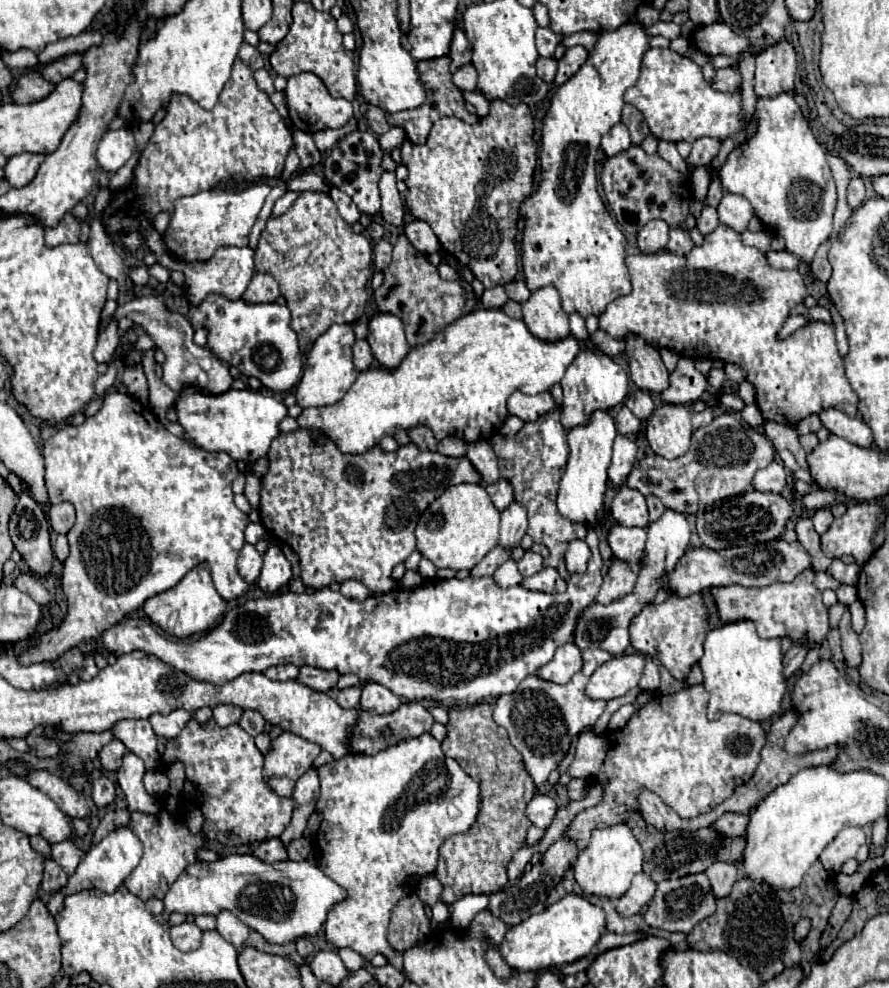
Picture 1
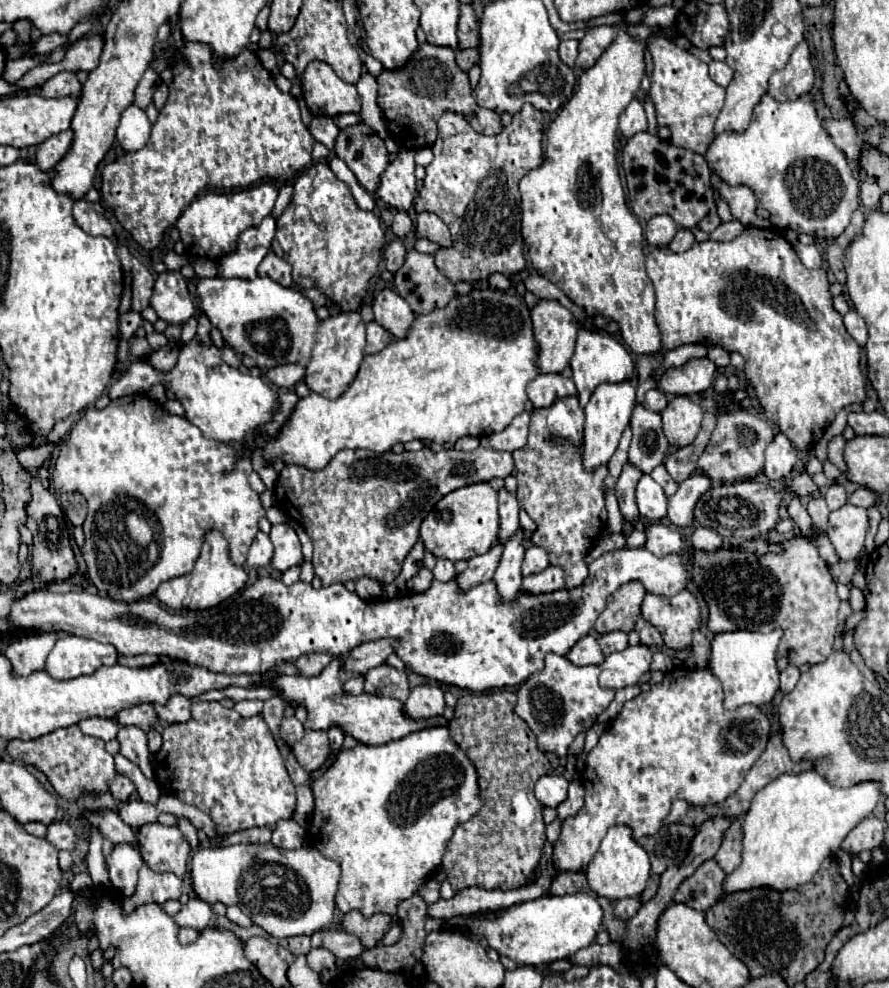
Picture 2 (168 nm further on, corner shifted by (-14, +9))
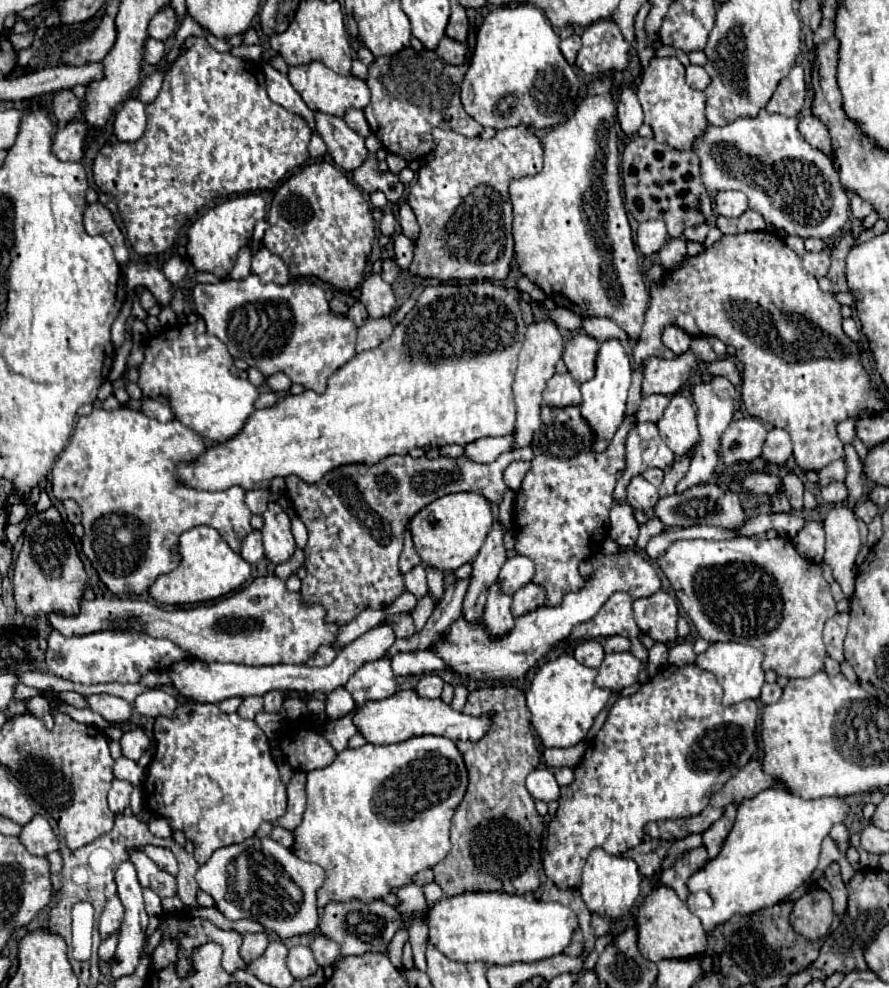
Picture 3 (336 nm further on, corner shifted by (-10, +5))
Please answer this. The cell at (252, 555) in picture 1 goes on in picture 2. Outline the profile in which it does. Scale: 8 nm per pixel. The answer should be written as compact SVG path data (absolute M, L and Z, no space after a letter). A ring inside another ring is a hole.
M259 531L253 539L253 545L247 553L247 567L265 567L271 563L271 557L273 557L273 545L271 545L271 539L267 533Z

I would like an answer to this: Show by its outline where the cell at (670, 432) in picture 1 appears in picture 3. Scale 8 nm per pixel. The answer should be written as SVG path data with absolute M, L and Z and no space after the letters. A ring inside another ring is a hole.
M673 395L661 421L657 423L665 445L681 457L699 441L699 429L693 403L683 395Z

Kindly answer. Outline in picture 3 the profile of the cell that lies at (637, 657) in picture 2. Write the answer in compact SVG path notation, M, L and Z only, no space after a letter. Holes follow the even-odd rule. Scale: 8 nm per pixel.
M629 651L609 653L609 655L605 655L605 659L599 667L595 685L611 689L611 691L629 687L637 681L639 667L641 667L641 661Z

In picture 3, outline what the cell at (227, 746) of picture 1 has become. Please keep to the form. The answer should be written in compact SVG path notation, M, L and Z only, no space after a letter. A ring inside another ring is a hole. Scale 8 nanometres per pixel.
M195 701L179 705L175 715L175 719L155 719L155 755L143 781L143 801L149 811L169 819L173 829L181 829L193 841L193 855L201 865L209 861L213 851L253 837L263 821L275 823L287 809L287 787L269 753L267 737L255 721L241 719L237 713L227 715L213 703Z

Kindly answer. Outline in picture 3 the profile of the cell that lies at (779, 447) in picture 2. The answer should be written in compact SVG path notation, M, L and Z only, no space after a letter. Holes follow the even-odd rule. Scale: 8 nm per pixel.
M771 429L767 435L767 441L763 445L763 455L767 463L771 465L785 465L787 459L791 457L791 439L783 429Z

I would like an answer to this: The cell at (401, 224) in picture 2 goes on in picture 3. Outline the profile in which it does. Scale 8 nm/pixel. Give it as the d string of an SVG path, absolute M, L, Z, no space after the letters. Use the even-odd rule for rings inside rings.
M385 213L383 215L383 219L381 219L381 233L389 235L389 237L397 235L397 219L395 219L393 213Z

